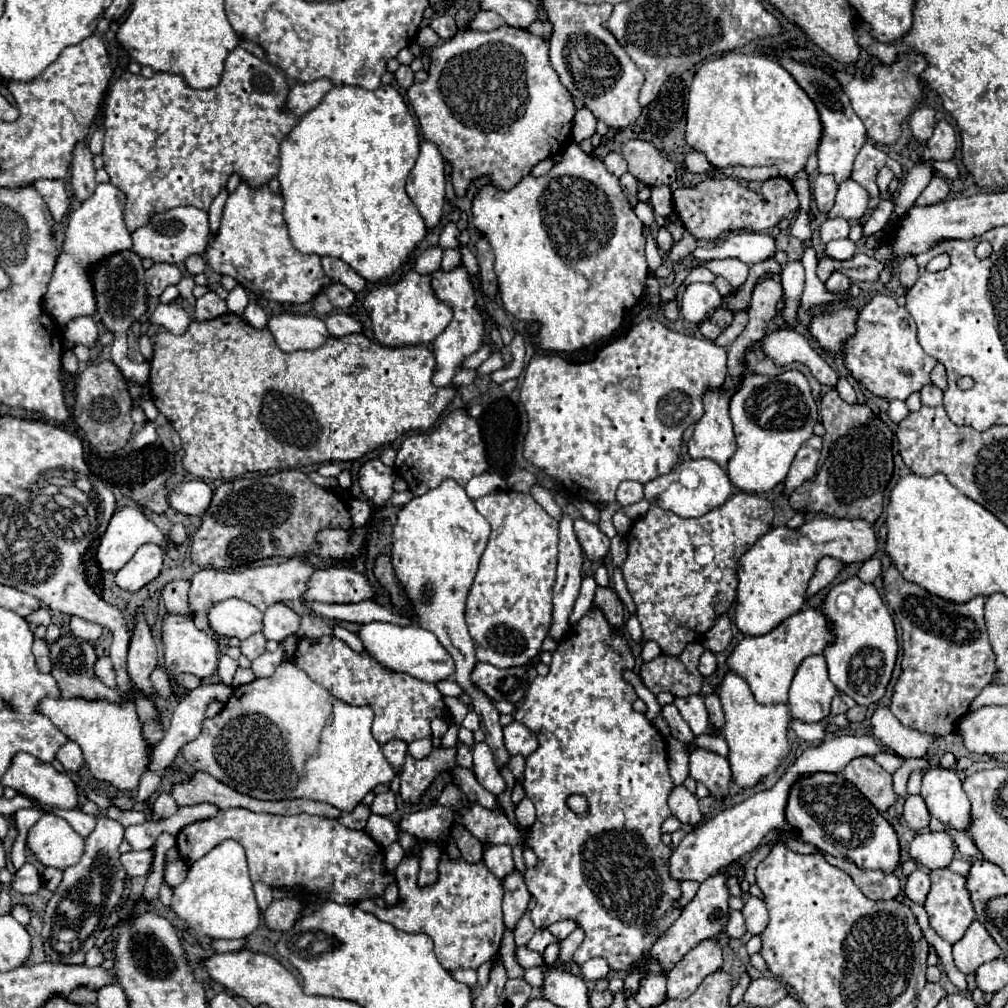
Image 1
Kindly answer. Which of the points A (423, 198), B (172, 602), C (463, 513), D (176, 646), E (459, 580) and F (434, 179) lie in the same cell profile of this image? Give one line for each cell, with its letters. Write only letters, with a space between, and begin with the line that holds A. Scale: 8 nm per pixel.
A F
B
C E
D

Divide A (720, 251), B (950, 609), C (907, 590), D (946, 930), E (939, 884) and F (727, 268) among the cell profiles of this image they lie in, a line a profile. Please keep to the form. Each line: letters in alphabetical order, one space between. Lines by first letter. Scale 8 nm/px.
A
B C
D E
F

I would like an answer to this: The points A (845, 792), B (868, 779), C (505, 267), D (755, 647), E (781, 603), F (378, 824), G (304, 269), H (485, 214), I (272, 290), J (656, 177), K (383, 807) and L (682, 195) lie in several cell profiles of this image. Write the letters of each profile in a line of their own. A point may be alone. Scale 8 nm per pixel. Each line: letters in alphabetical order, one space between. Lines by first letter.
A
B
C H
D
E
F
G I
J
K
L

